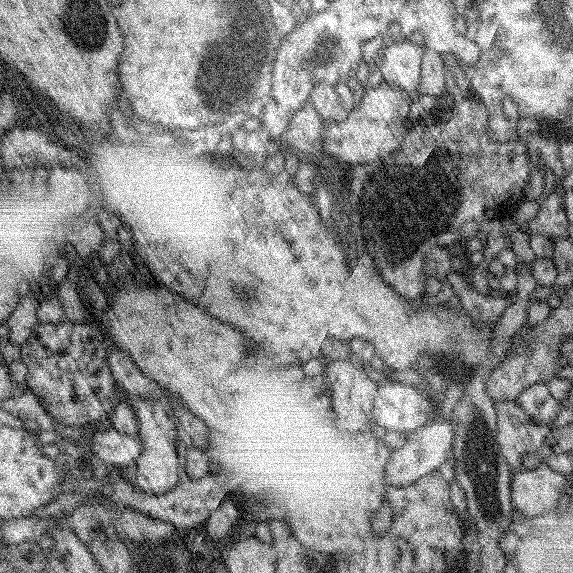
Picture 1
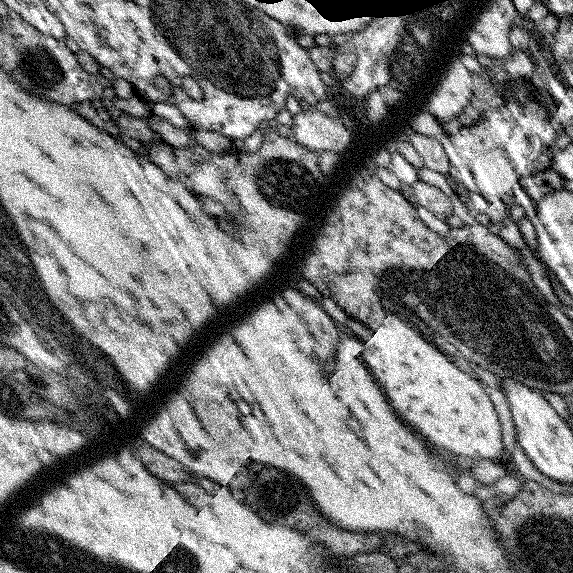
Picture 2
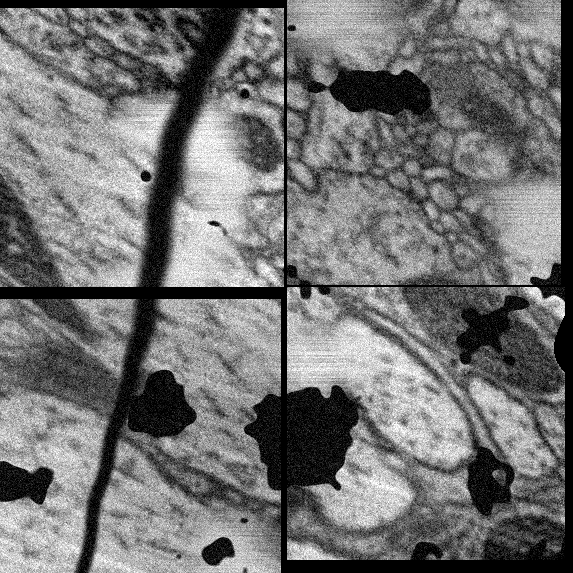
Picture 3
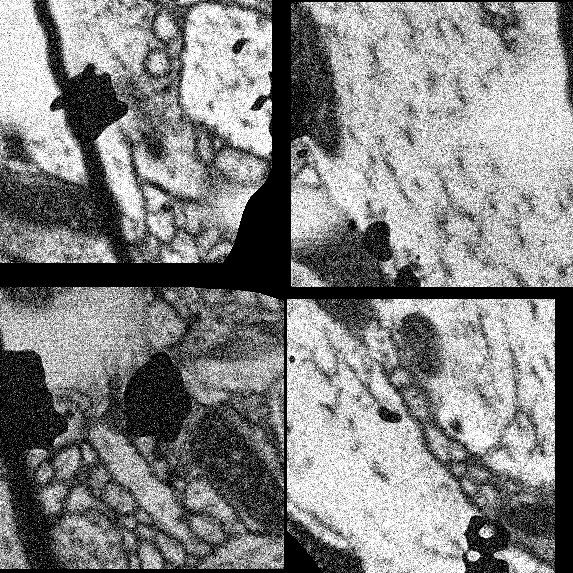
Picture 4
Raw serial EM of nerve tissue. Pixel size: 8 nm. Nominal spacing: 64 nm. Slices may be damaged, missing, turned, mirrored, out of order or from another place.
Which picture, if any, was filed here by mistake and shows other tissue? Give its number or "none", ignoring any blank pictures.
1

